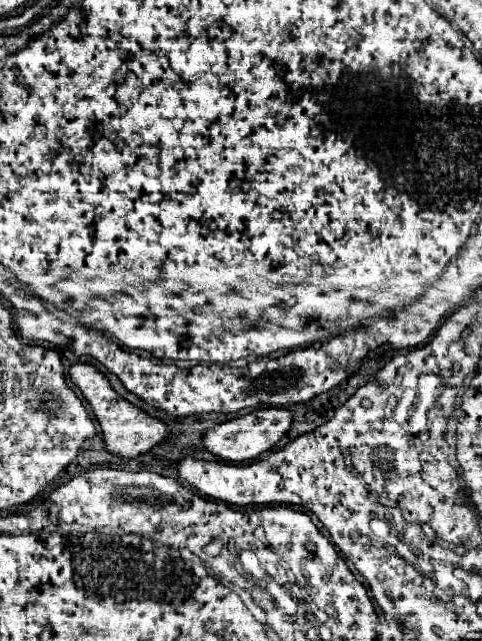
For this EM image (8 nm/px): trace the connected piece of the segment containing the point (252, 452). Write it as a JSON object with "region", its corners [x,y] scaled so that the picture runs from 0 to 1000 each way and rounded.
{"region":[[[541,637],[525,640],[508,649],[492,649],[483,655],[471,655],[454,665],[442,665],[425,671],[421,677],[421,696],[429,705],[454,711],[459,718],[475,721],[508,721],[508,718],[529,718],[546,705],[554,705],[562,696],[575,693],[575,686],[600,671],[608,658],[608,646],[591,637]]]}

